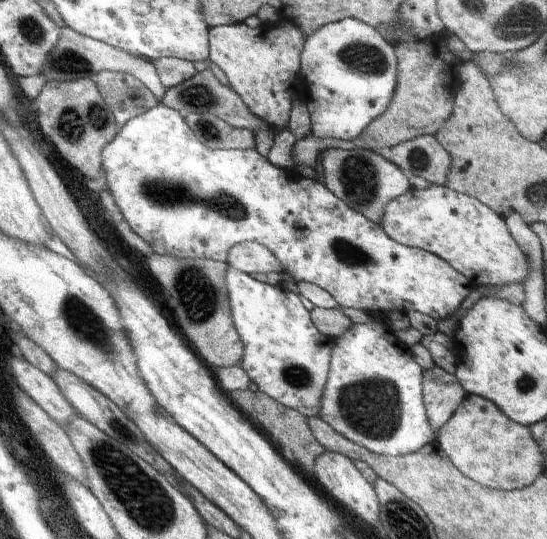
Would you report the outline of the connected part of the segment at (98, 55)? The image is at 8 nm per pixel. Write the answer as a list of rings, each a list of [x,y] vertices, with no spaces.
[[[66,26],[61,28],[61,36],[55,49],[48,56],[40,74],[48,79],[44,82],[67,82],[78,78],[92,78],[101,71],[122,72],[123,74],[133,75],[141,81],[161,103],[162,97],[167,93],[167,89],[162,85],[157,69],[154,64],[147,59],[132,55],[127,51],[112,47],[104,42],[89,38],[79,34]]]

